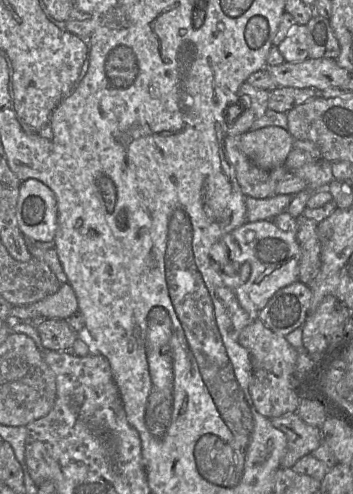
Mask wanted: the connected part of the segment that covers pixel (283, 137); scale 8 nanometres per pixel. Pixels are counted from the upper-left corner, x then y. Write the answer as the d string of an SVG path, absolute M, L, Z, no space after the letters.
M266 126L241 135L240 150L257 167L271 170L285 165L292 149L292 134L279 126Z

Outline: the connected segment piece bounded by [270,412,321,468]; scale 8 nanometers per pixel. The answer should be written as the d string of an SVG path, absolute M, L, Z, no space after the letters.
M297 412L271 418L270 421L287 436L281 468L292 468L301 457L310 454L321 444L321 429L305 423Z

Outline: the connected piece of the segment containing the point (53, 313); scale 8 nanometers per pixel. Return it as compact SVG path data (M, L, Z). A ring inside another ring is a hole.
M61 284L60 289L38 302L23 306L13 306L14 320L31 321L38 318L68 318L78 310L78 300L72 286Z

